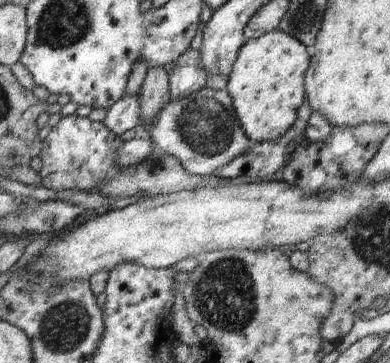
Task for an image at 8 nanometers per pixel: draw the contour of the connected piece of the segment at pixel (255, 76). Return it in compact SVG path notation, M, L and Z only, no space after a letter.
M282 30L265 33L256 39L249 39L239 49L235 64L228 76L225 88L232 98L234 109L244 133L252 143L276 141L291 128L297 118L298 108L306 101L305 75L310 63L309 48L295 37Z

